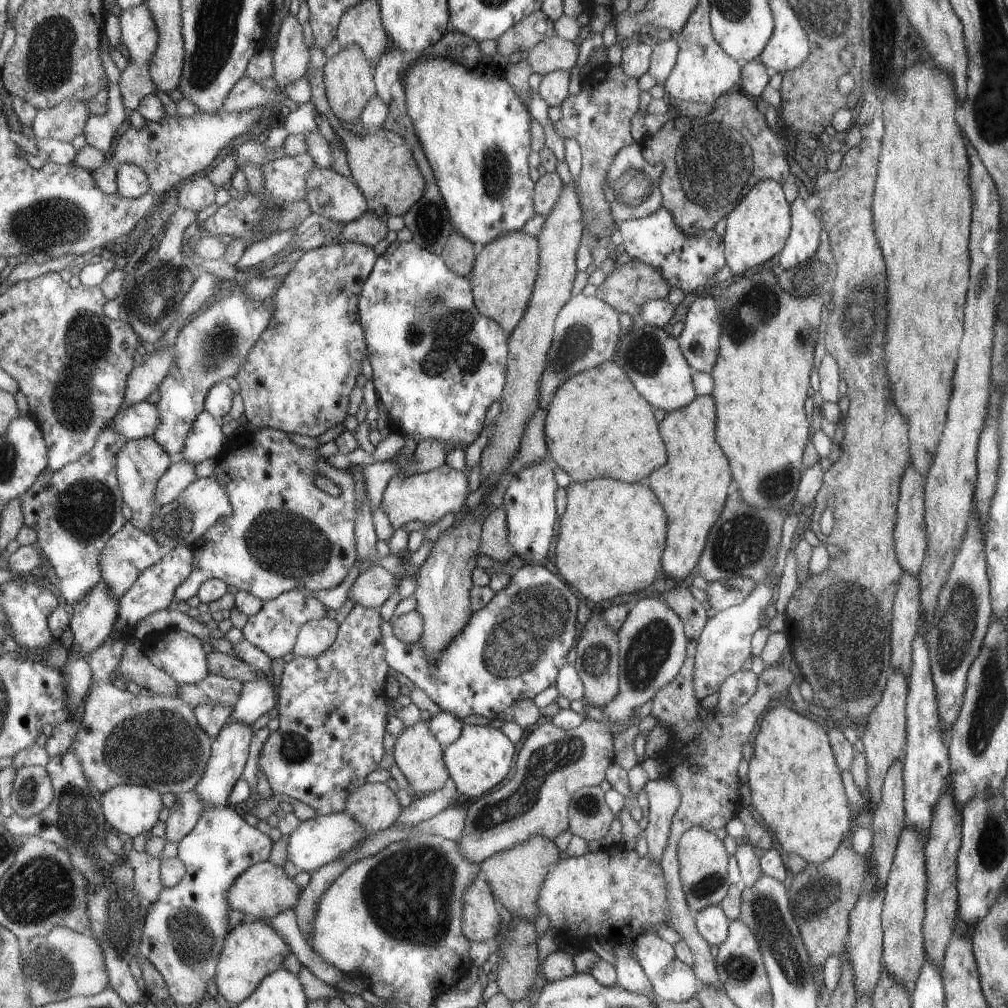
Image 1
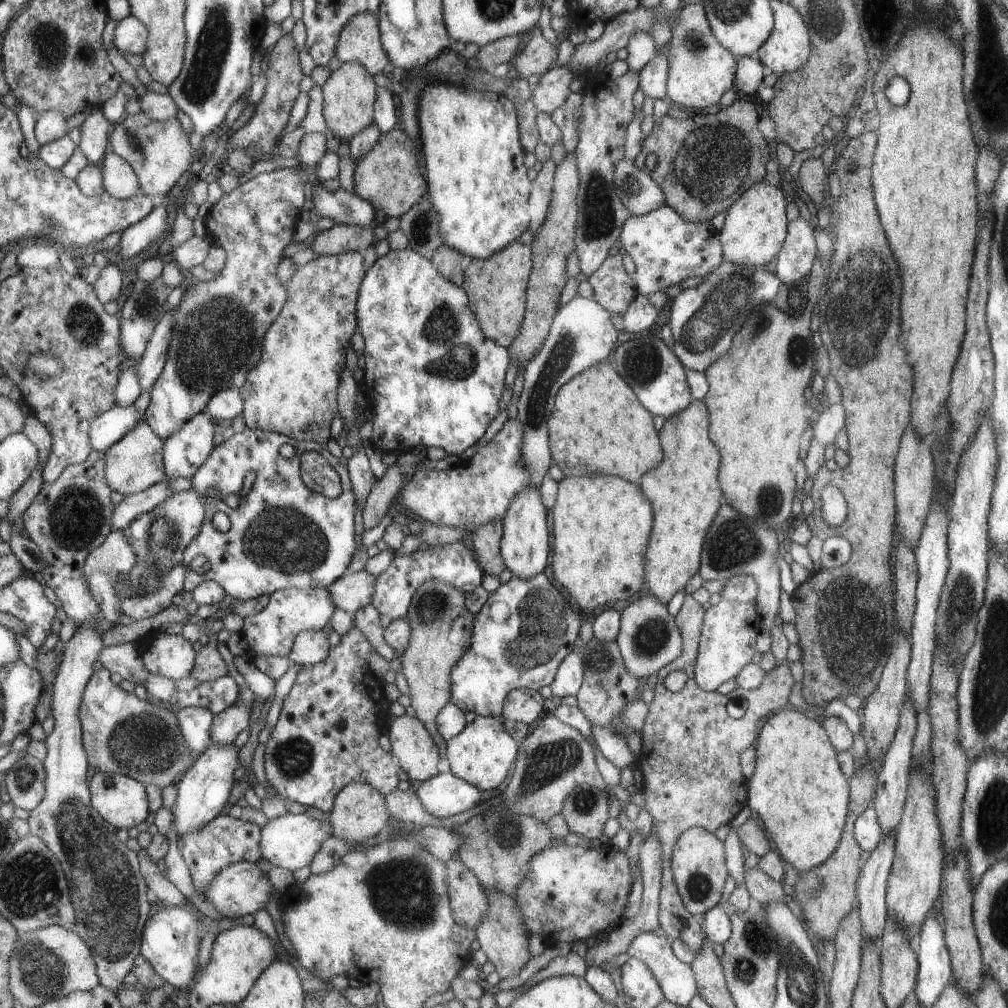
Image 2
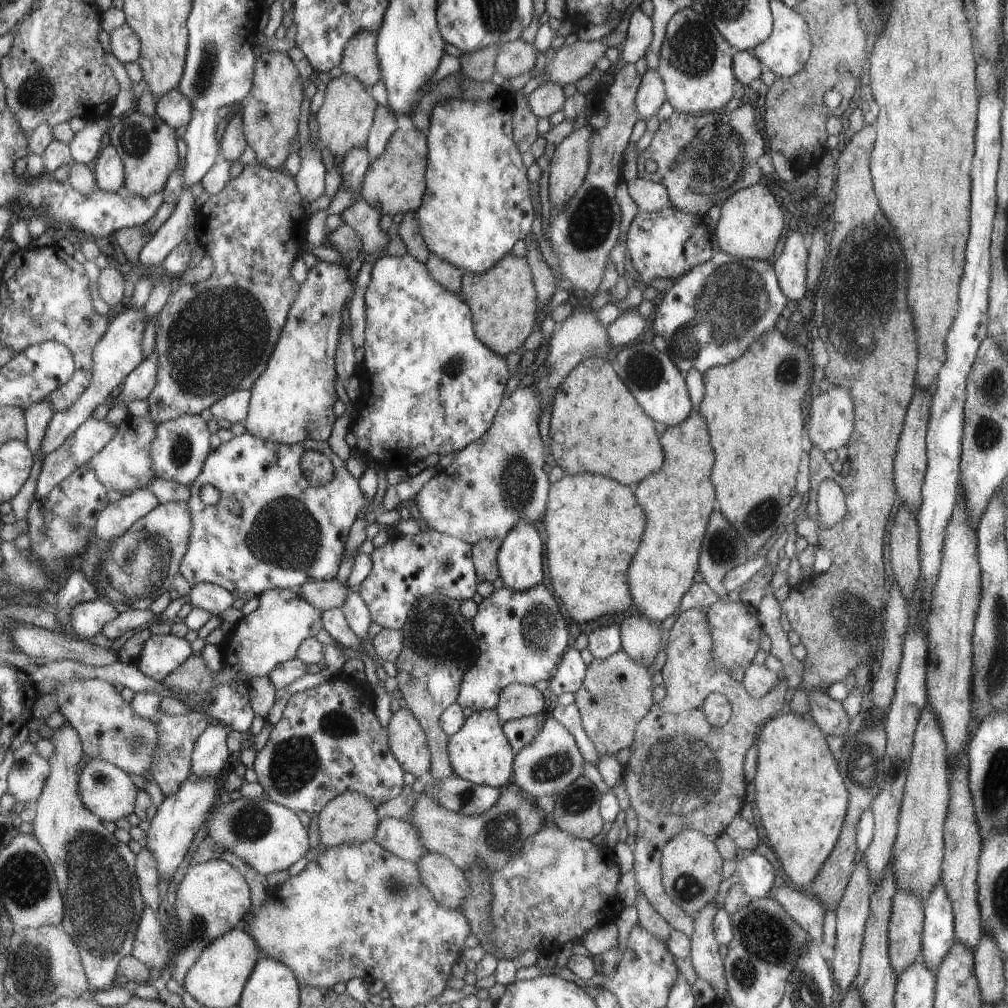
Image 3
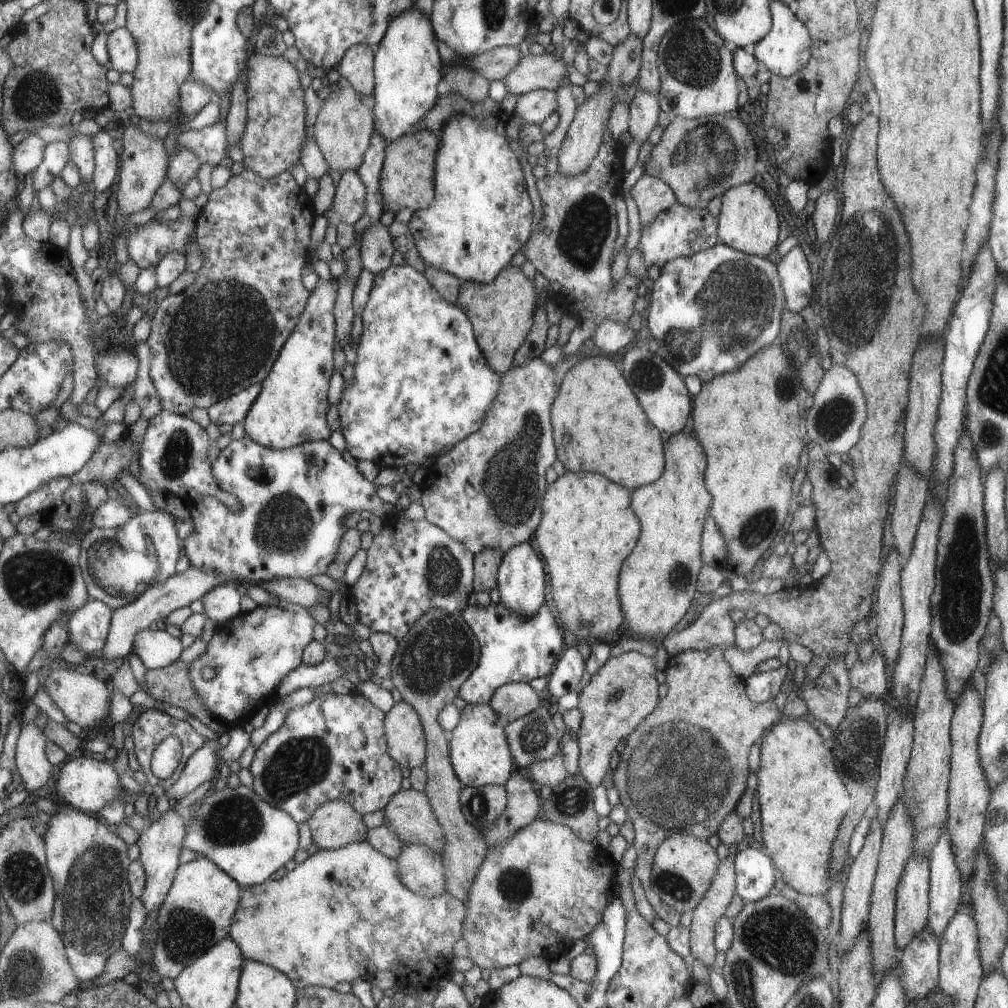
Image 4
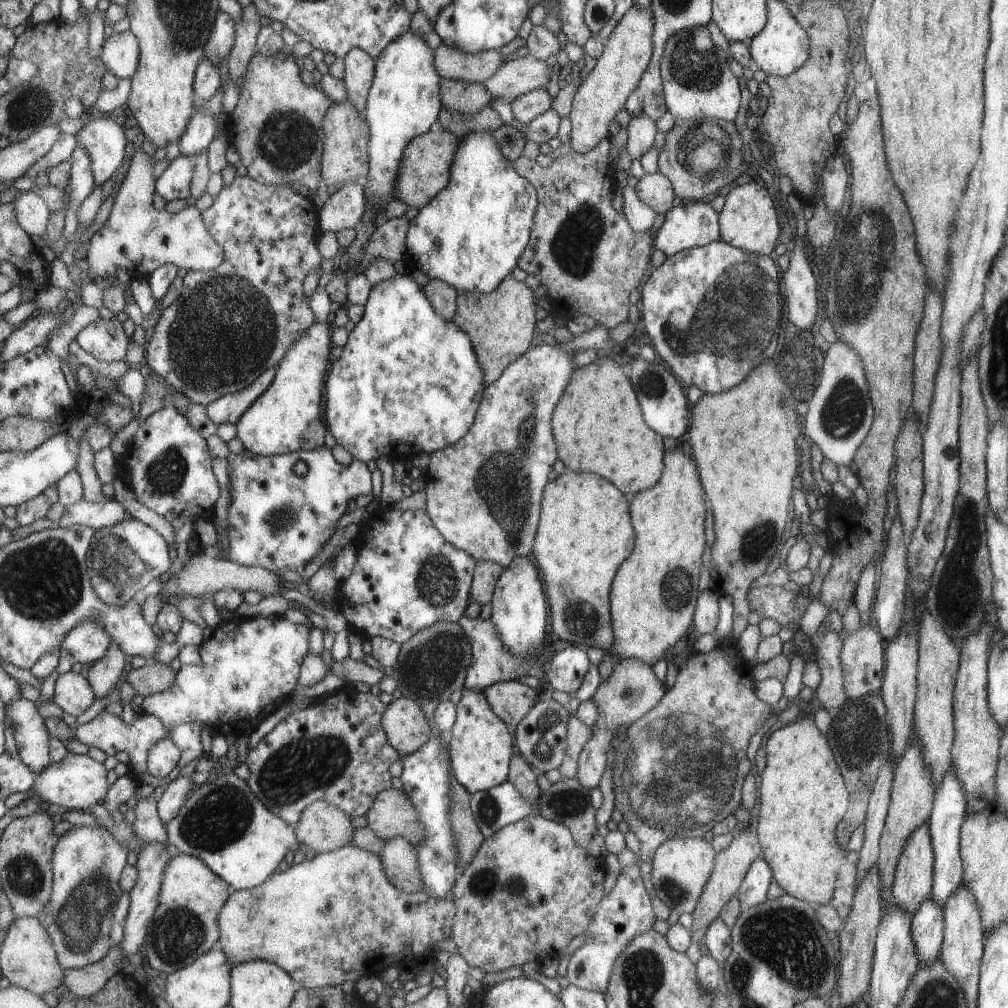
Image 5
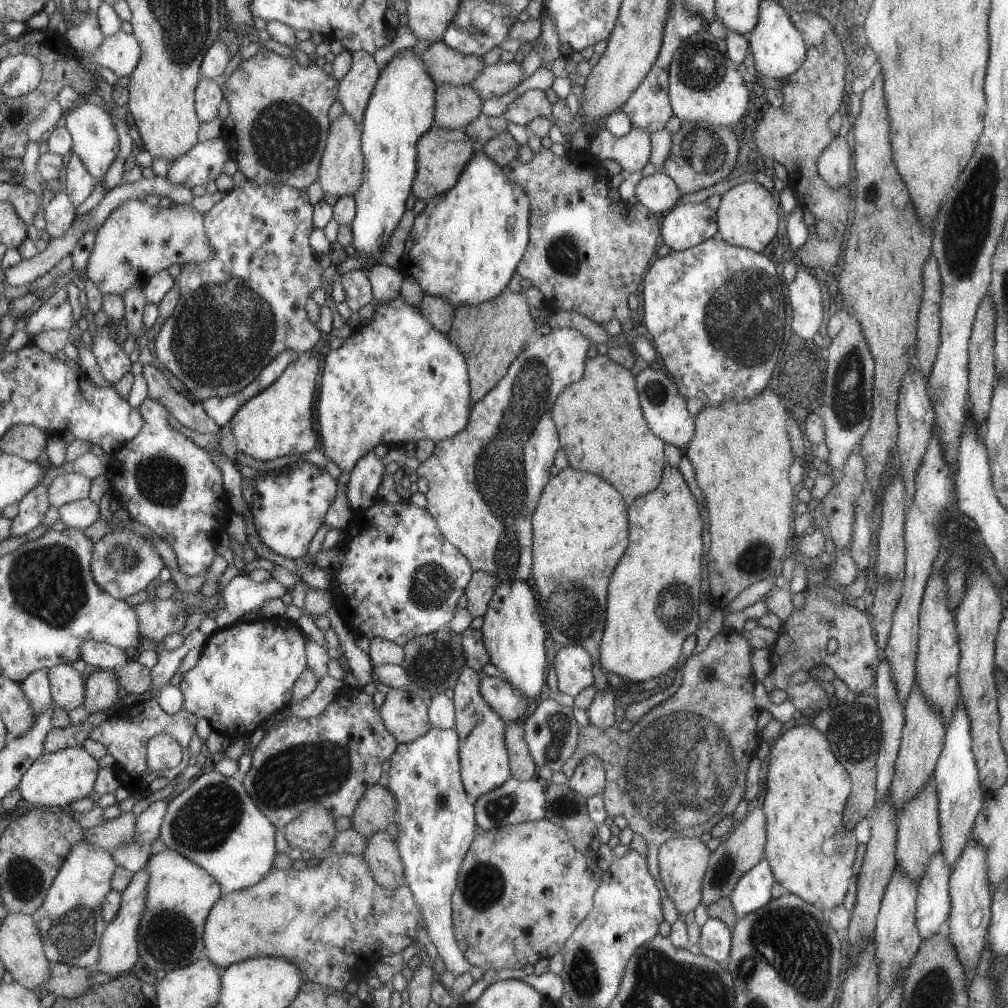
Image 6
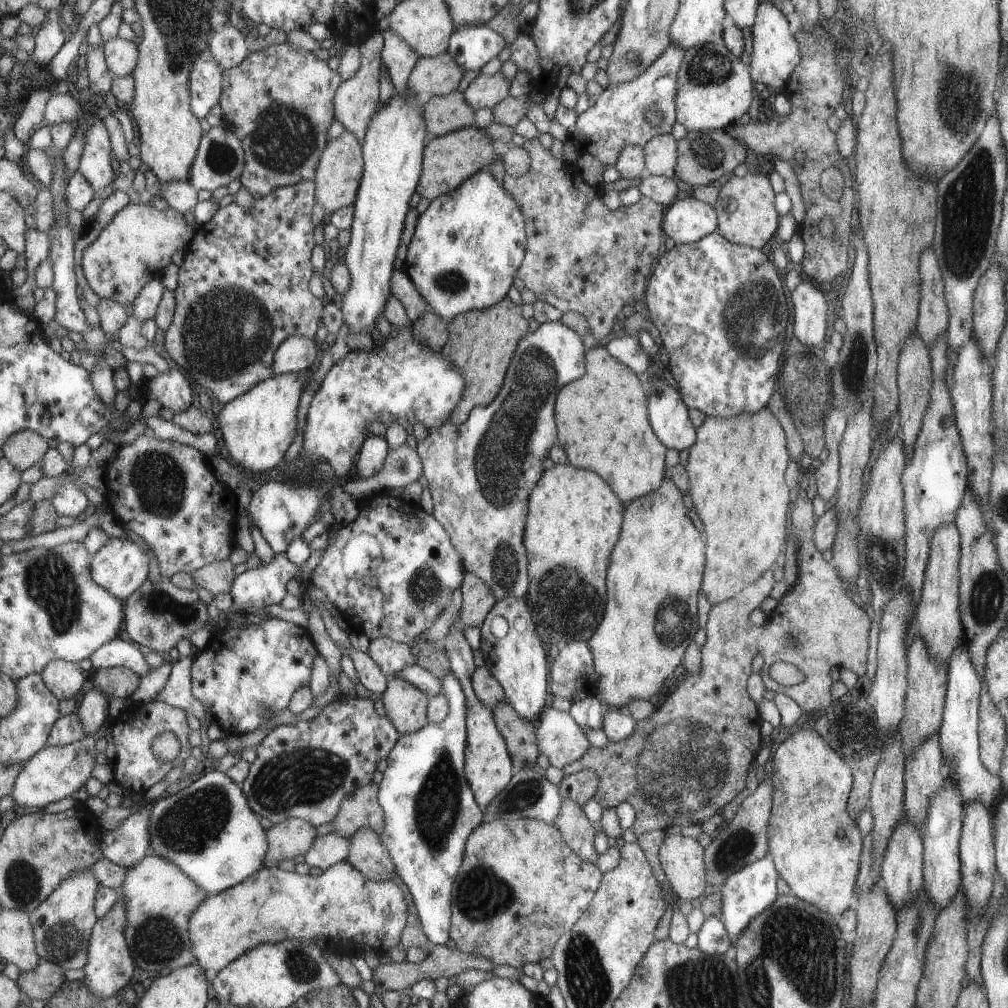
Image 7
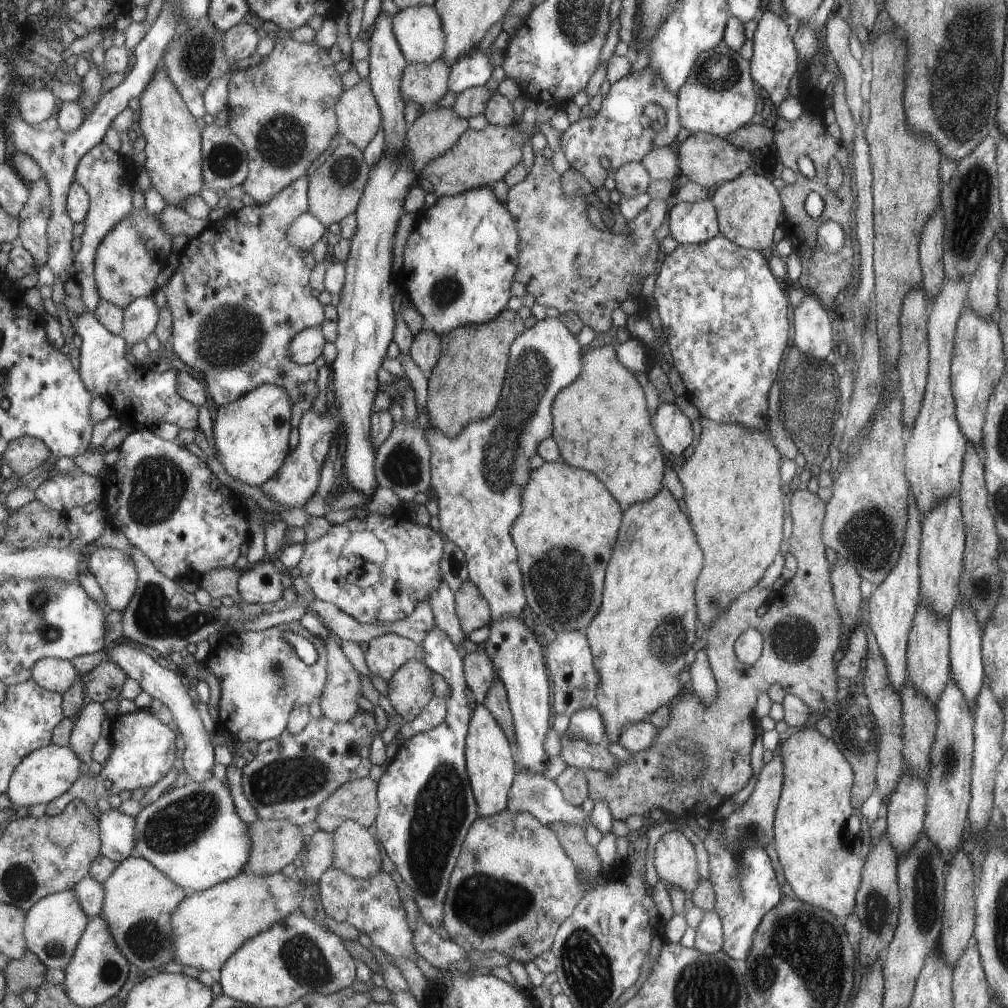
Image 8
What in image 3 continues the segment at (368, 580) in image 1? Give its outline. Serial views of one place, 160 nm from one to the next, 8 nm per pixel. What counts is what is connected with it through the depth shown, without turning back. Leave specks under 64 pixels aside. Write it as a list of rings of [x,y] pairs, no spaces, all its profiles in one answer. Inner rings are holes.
[[[336,579],[307,581],[298,587],[299,592],[321,611],[332,608],[340,609],[349,591],[353,589],[347,581],[341,583]]]

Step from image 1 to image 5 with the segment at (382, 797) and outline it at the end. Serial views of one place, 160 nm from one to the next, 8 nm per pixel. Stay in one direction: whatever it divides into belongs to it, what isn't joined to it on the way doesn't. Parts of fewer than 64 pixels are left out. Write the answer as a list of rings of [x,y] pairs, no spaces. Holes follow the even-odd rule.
[[[325,801],[307,805],[294,826],[301,844],[311,848],[315,854],[349,844],[355,832],[350,816]]]

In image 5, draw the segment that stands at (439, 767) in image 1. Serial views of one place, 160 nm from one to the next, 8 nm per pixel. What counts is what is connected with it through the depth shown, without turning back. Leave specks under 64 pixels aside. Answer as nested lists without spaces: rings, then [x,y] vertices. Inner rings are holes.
[[[403,696],[393,699],[388,704],[381,723],[388,743],[399,756],[415,753],[429,740],[432,733],[420,705]]]

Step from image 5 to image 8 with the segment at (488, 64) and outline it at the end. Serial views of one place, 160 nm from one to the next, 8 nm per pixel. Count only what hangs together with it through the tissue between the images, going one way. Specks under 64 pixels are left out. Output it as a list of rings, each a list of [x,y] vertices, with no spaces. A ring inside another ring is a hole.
[[[441,57],[429,64],[407,63],[400,80],[402,99],[419,106],[435,104],[448,90],[450,70]]]

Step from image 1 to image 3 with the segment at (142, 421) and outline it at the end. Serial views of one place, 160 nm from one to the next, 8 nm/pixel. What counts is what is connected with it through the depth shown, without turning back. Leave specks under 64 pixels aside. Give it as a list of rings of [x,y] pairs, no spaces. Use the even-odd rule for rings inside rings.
[[[89,417],[75,432],[76,441],[72,447],[79,464],[89,463],[101,454],[101,450],[117,436],[118,426],[105,419]]]

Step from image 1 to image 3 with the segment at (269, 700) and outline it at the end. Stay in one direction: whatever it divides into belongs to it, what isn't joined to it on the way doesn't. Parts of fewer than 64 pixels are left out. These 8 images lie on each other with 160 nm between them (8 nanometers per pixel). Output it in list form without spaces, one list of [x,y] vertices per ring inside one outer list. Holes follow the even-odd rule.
[[[211,723],[199,736],[192,754],[192,774],[200,777],[220,776],[231,756],[227,748],[230,730],[225,723]]]

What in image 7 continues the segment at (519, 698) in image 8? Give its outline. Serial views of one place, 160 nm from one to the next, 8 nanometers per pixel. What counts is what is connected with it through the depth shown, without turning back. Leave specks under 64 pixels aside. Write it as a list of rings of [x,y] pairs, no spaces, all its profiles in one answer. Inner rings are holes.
[[[505,596],[496,600],[496,605],[488,613],[480,627],[480,651],[485,658],[485,667],[492,672],[497,683],[504,690],[505,702],[507,702],[515,714],[521,720],[535,720],[541,718],[543,706],[545,706],[545,684],[547,684],[547,660],[545,650],[541,646],[541,640],[535,632],[535,626],[531,624],[531,614],[521,598]],[[495,616],[502,616],[509,629],[503,638],[495,638],[489,630],[489,624]]]

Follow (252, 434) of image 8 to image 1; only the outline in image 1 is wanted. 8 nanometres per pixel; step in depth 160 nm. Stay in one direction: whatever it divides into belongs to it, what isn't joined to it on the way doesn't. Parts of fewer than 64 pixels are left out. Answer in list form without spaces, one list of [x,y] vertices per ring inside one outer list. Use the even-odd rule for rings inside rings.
[[[349,241],[333,242],[306,250],[282,277],[276,291],[268,297],[274,308],[268,326],[235,376],[248,423],[311,438],[335,424],[342,424],[347,396],[361,370],[361,358],[367,353],[357,306],[361,287],[377,258],[372,246]]]

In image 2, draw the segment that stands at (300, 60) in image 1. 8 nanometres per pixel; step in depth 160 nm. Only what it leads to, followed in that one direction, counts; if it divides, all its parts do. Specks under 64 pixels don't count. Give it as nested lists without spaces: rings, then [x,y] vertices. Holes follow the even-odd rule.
[[[283,33],[268,53],[264,94],[257,103],[252,118],[228,139],[226,152],[230,153],[235,149],[249,149],[253,146],[258,149],[261,158],[264,154],[269,154],[271,146],[275,144],[275,140],[277,140],[277,136],[281,132],[281,128],[287,122],[291,104],[293,104],[293,100],[297,98],[297,92],[299,92],[299,80],[302,78],[301,70],[299,70],[299,60],[297,60],[297,50],[293,46],[293,40],[291,40],[289,33]]]

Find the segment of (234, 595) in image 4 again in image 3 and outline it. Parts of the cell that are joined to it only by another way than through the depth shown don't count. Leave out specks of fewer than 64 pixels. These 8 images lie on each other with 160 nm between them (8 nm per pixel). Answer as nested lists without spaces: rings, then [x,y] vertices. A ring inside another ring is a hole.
[[[213,583],[192,585],[189,595],[195,607],[210,610],[216,615],[231,608],[236,599],[224,586]]]

